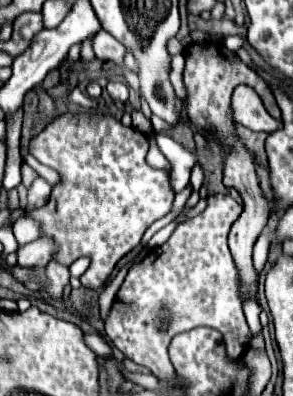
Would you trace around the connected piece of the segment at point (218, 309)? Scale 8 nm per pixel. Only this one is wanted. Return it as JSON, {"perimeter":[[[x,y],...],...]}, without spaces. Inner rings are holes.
{"perimeter":[[[229,194],[207,196],[207,208],[199,216],[183,222],[163,246],[149,250],[139,264],[133,264],[129,268],[127,278],[119,288],[117,298],[109,310],[109,316],[105,318],[105,334],[129,360],[147,368],[157,378],[171,380],[171,376],[175,376],[175,370],[167,354],[169,342],[173,340],[175,334],[187,332],[197,326],[209,326],[219,330],[225,338],[227,354],[233,360],[247,350],[251,340],[251,330],[245,322],[239,304],[239,270],[227,248],[229,228],[241,216],[241,212],[243,206],[237,204]]]}

